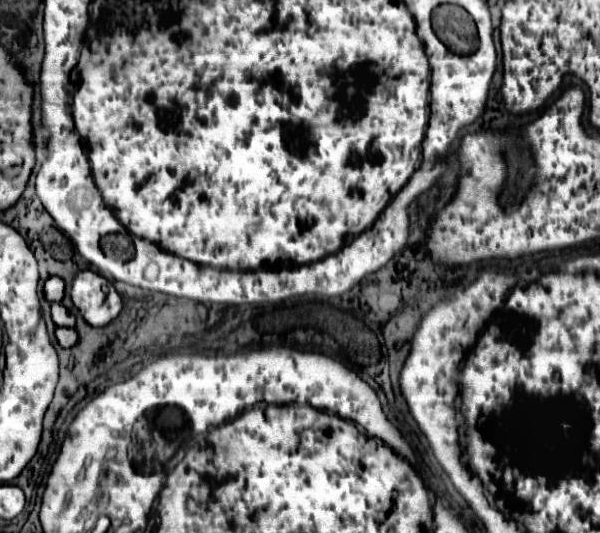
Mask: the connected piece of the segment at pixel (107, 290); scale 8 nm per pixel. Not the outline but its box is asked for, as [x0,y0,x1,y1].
[71,270,121,326]

